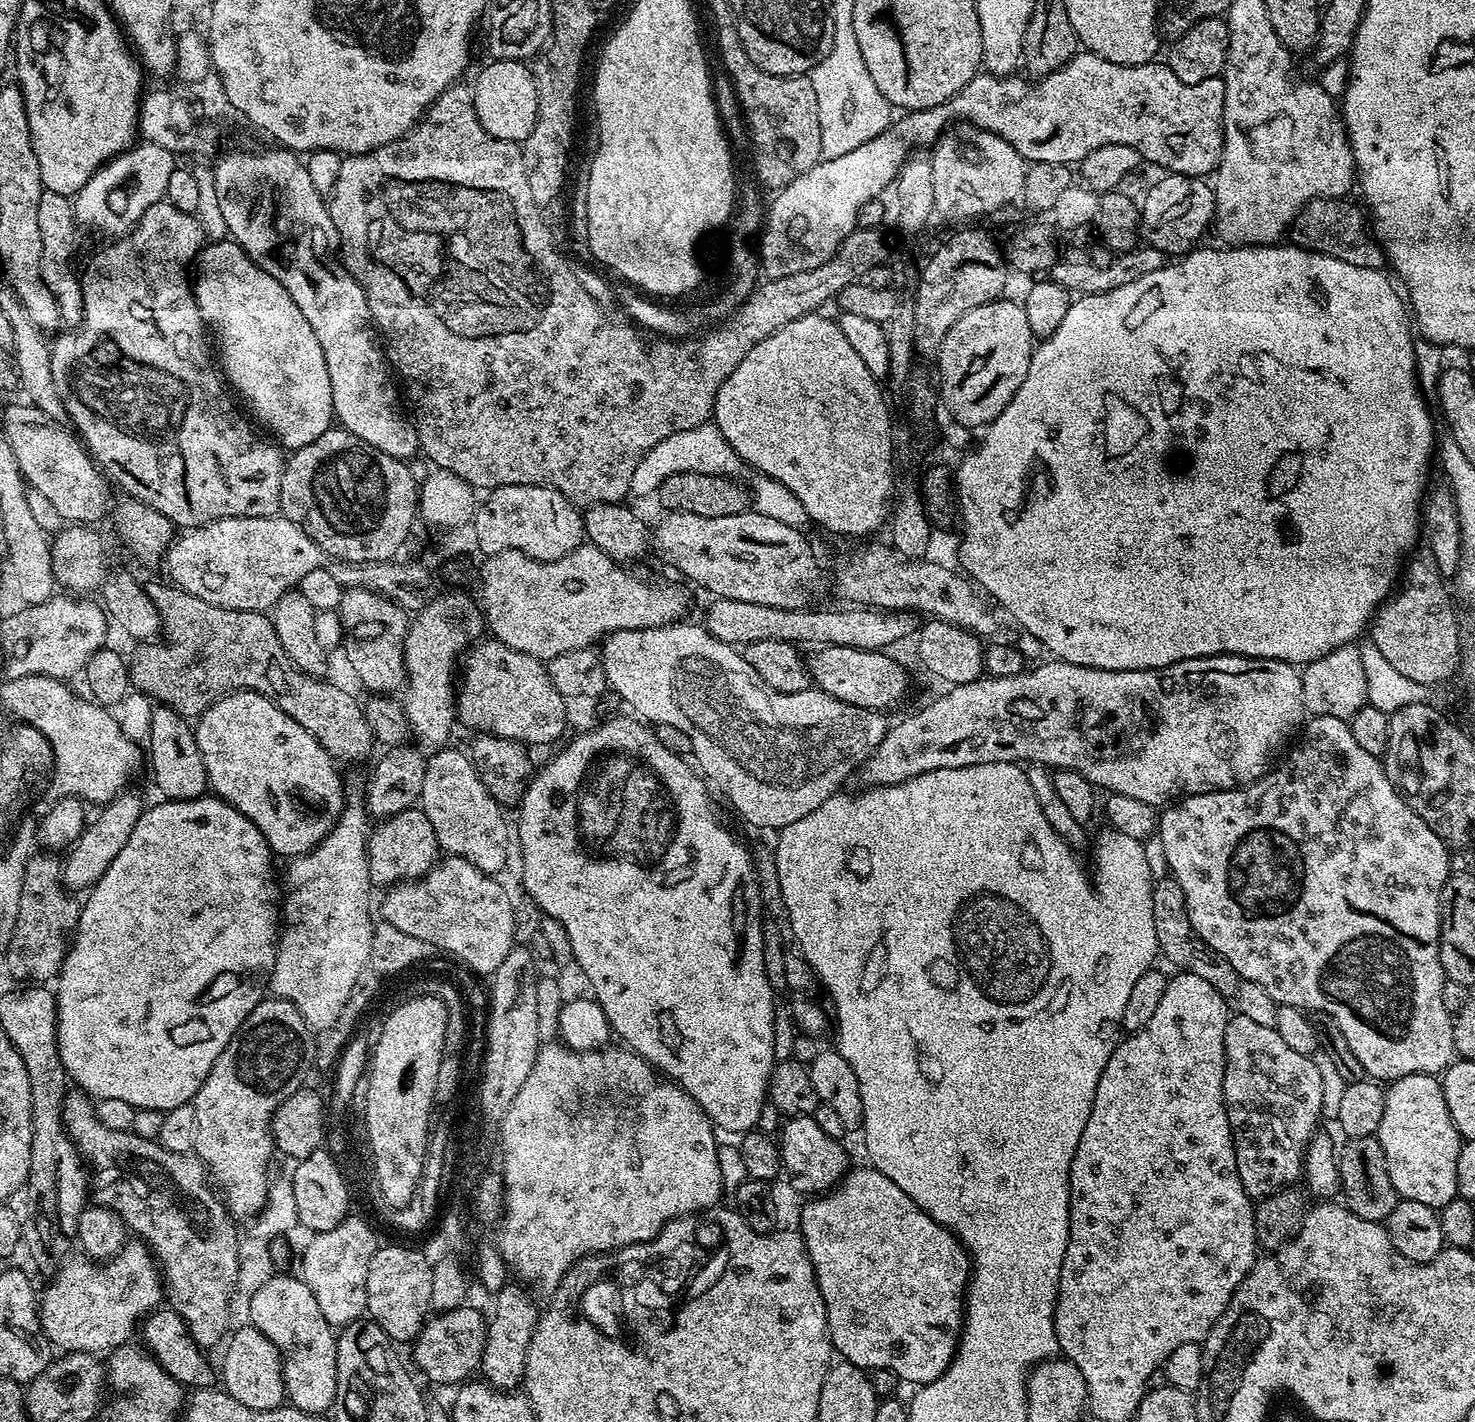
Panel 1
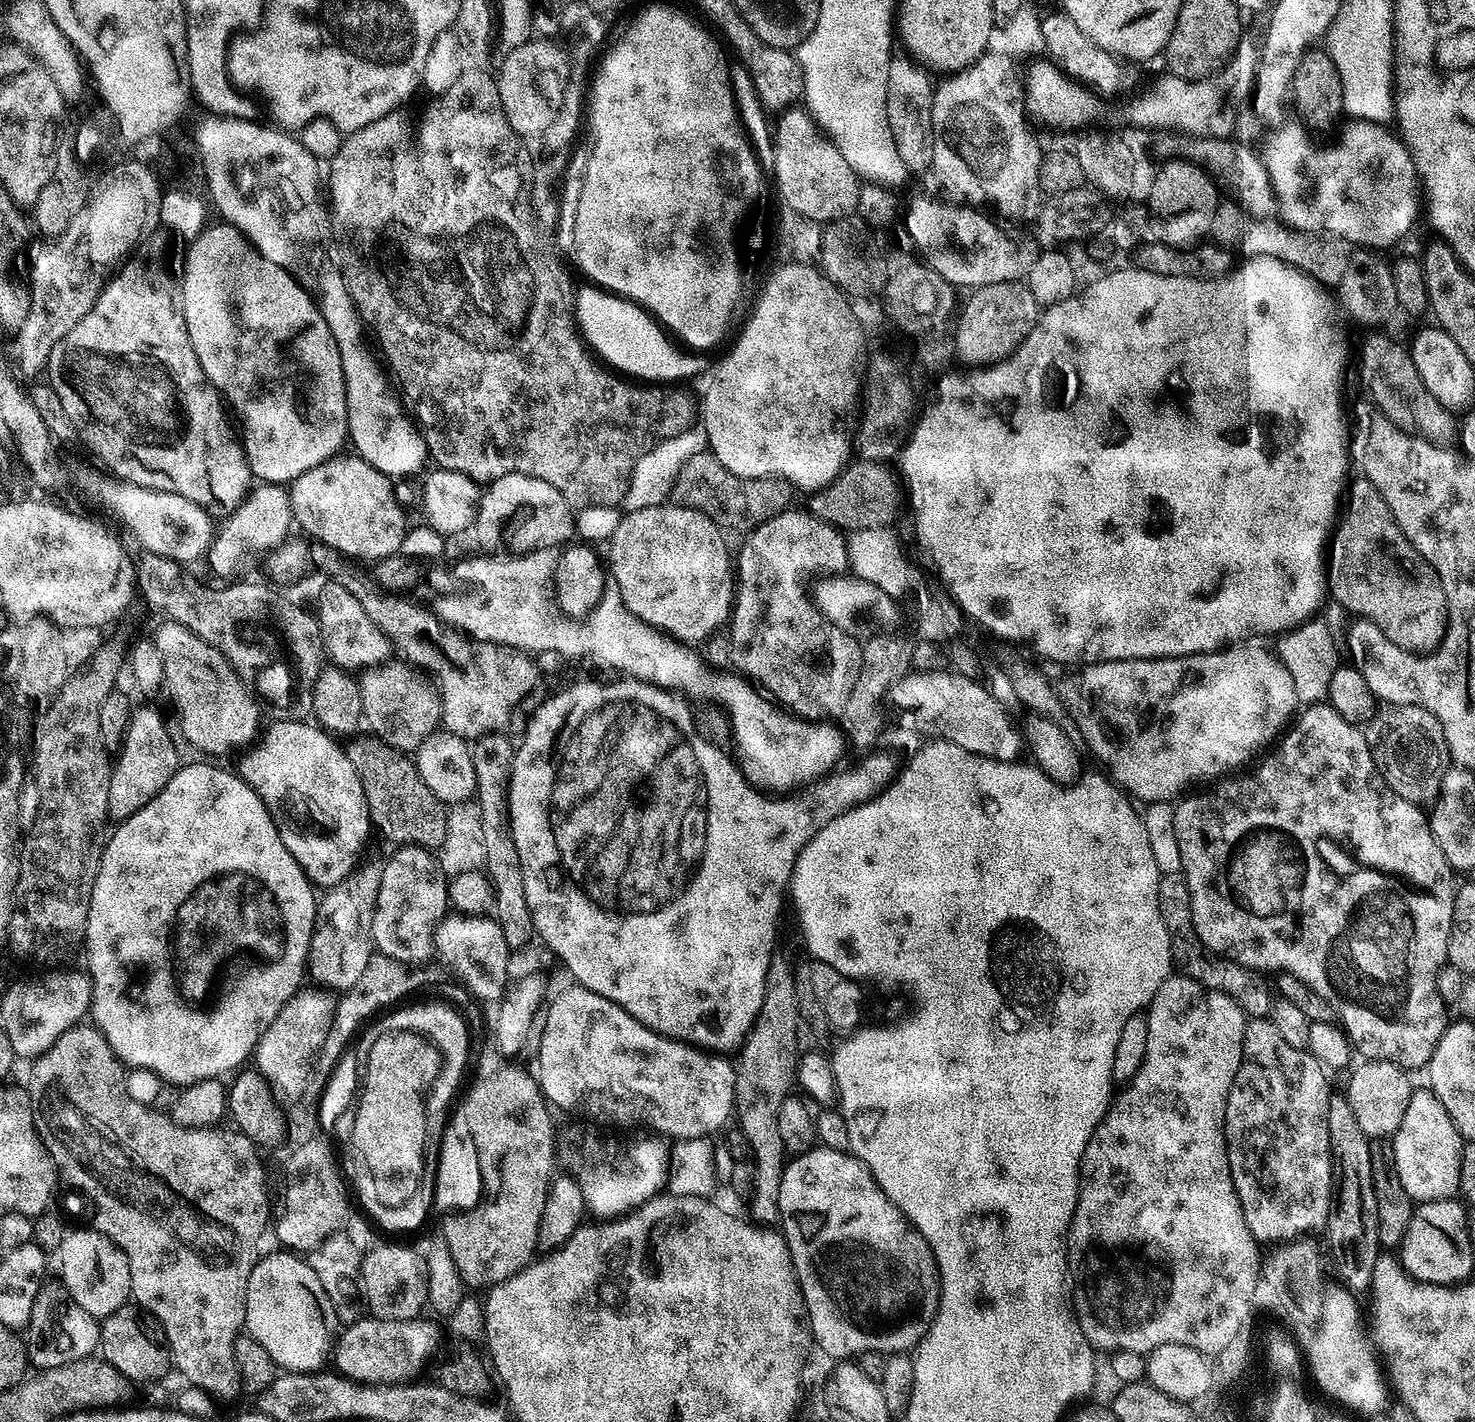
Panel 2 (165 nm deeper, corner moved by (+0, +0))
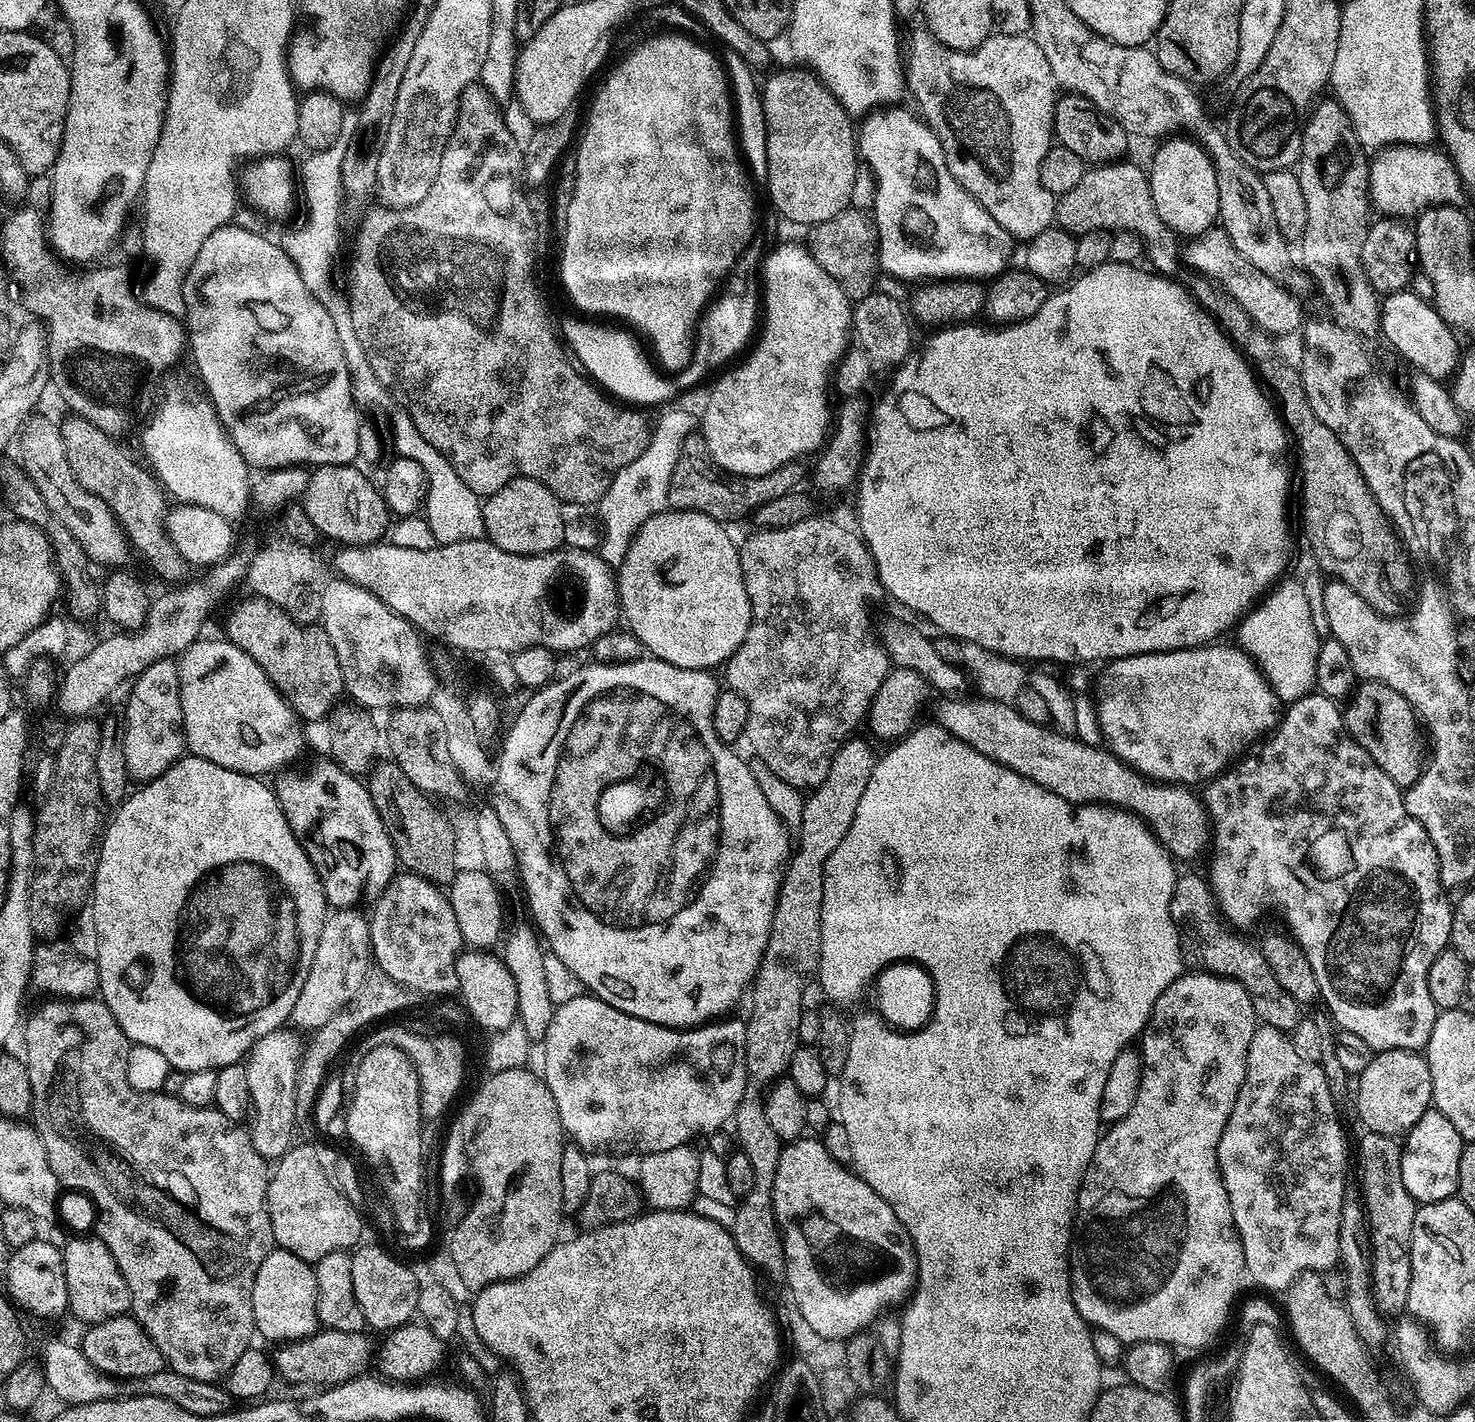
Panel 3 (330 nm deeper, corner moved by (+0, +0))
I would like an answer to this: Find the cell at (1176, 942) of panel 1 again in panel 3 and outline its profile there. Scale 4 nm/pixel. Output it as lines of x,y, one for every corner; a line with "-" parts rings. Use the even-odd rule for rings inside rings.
1188,872
1177,875
1174,894
1170,900
1170,910
1180,929
1180,951
1186,957
1189,969
1198,972
1209,972
1215,976
1225,976
1236,980
1252,995
1256,1018
1260,1024
1269,1024
1270,1027
1288,1034
1298,1026
1302,1019
1302,1006
1274,978
1266,958
1262,958
1262,950
1259,943
1247,940
1243,931
1237,930
1225,919
1220,910
1220,904
1216,895
1212,893
1211,883
1194,873

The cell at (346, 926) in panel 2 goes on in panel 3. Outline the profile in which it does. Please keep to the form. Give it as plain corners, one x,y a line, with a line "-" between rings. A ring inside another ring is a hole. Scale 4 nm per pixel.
337,909
325,919
314,962
288,1019
295,1031
310,1034
328,1024
357,994
371,968
371,927
358,913
353,909

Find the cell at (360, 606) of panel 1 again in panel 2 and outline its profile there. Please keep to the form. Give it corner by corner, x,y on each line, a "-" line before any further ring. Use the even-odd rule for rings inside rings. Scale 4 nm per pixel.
394,659
366,667
359,673
364,711
362,720
366,728
368,724
367,731
371,735
408,754
441,727
440,693
435,683
421,669
403,659

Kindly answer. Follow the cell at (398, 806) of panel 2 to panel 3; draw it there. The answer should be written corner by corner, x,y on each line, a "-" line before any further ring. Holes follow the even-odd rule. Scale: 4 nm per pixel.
387,763
373,768
366,783
374,810
378,810
392,840
397,861
407,871
434,885
448,886
458,873
454,862
457,829
435,808
437,805
420,792
418,786
406,778
406,774
402,774
396,763

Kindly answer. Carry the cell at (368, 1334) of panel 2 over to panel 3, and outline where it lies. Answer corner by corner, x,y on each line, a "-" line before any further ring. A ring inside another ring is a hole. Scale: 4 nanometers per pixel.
329,1328
317,1330
305,1340
289,1340
281,1343
276,1354
274,1352
274,1372
288,1384
320,1384
316,1386
331,1386
344,1384
347,1380
353,1380
369,1367
371,1345
368,1346
367,1335
364,1332
343,1332
342,1330
330,1330

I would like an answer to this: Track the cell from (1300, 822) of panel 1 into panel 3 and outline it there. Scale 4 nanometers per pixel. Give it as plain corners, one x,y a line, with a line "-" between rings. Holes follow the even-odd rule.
1309,694
1287,705
1274,731
1259,748
1260,753
1257,756
1245,755
1239,762
1233,763
1215,777
1203,789
1205,792
1202,792
1202,799
1212,822
1214,852
1216,848
1216,854
1212,858
1210,883
1221,912
1233,925
1244,926
1240,924
1254,923
1260,914
1267,910
1268,904
1277,904
1284,911
1290,935
1300,943
1306,958
1310,958
1314,978
1318,978
1320,1000
1335,1021
1337,1029
1358,1034
1358,1038
1365,1040
1366,1046
1370,1046
1376,1052
1395,1048
1407,1052
1423,1049
1430,1038
1430,1030
1434,1030
1434,1022
1438,1015
1434,998
1430,998
1430,986
1426,986
1430,962
1434,962
1434,958
1443,948
1449,947
1452,939
1453,905
1450,900
1448,904
1447,898
1444,897
1446,889
1440,883
1440,863
1434,850
1434,842
1430,842
1426,830
1422,830
1422,826
1406,810
1402,789
1388,777
1382,766
1378,766
1378,762
1374,762
1374,758
1370,758
1370,754
1366,754
1366,750
1362,750
1362,746
1358,746
1358,742
1354,742
1344,725
1341,705
1328,696

